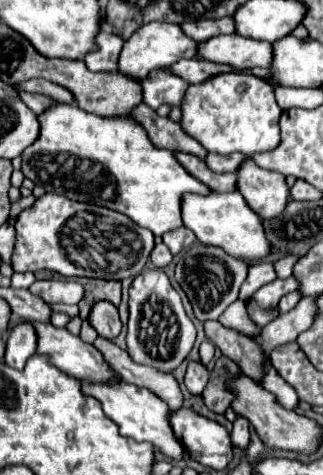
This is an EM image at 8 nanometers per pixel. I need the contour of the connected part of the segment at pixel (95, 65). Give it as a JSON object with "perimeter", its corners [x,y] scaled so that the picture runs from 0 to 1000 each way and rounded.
{"perimeter":[[[319,61],[300,74],[300,107],[276,112],[263,120],[263,137],[276,149],[344,149],[362,154],[368,149],[368,107],[381,103],[381,82],[356,69],[344,69],[337,61]]]}

